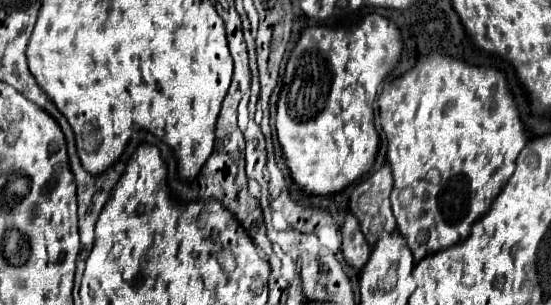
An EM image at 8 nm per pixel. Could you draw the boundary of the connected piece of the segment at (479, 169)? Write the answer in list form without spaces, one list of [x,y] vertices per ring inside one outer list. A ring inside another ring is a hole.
[[[450,55],[420,57],[410,71],[384,85],[378,105],[382,129],[388,139],[388,163],[394,177],[394,217],[398,231],[410,239],[414,261],[420,261],[430,253],[448,249],[470,233],[470,225],[490,209],[502,185],[512,177],[516,157],[526,145],[528,133],[520,121],[520,111],[504,73],[492,67],[472,67]],[[432,169],[440,171],[442,185],[434,185],[426,179]]]

